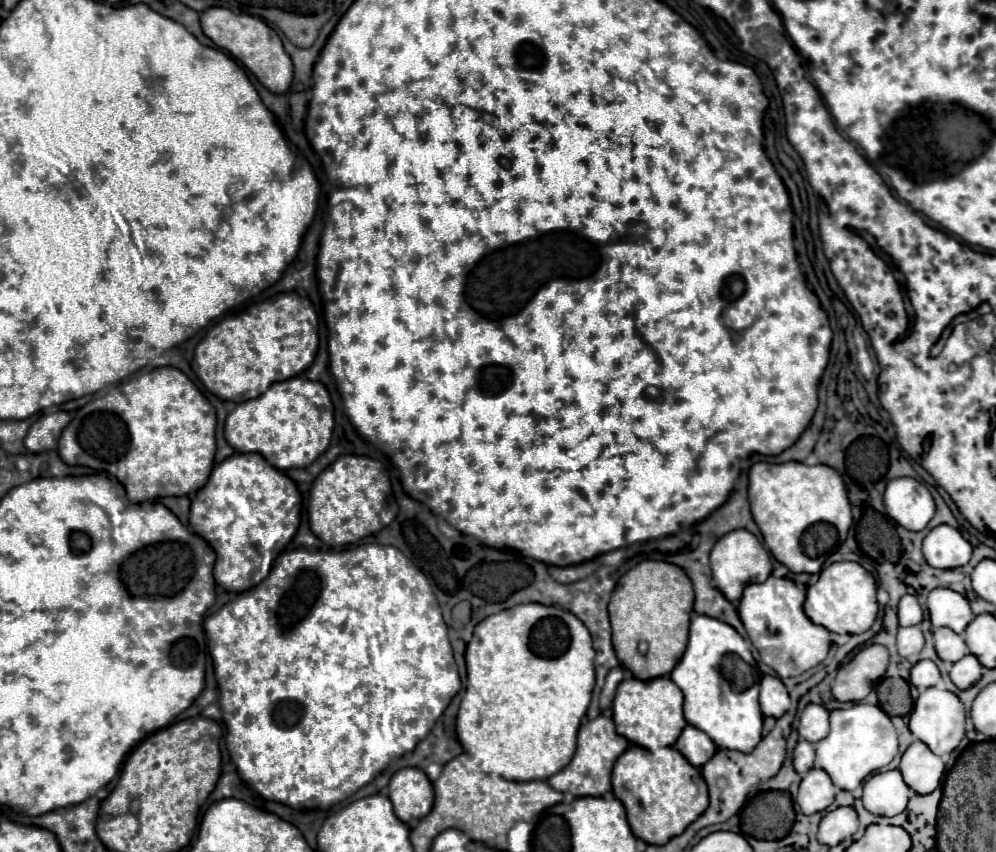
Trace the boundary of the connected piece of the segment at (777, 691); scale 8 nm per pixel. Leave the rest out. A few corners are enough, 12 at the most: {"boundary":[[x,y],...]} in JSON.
{"boundary":[[777,676],[761,678],[761,712],[781,718],[789,694]]}

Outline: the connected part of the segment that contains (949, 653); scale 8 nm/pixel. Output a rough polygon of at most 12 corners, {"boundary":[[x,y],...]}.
{"boundary":[[951,628],[935,630],[939,658],[957,662],[969,652]]}

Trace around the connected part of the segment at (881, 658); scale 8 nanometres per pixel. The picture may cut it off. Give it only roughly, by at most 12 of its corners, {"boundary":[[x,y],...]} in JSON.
{"boundary":[[881,644],[859,650],[831,686],[839,702],[863,700],[889,666]]}

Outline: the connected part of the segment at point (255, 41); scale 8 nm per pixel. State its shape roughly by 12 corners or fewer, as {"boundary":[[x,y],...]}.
{"boundary":[[213,6],[201,26],[265,88],[293,78],[277,32],[263,20]]}

